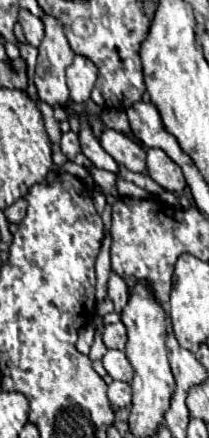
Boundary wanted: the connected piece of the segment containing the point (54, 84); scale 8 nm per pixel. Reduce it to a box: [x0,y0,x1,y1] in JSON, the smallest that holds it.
[35,16,75,106]

